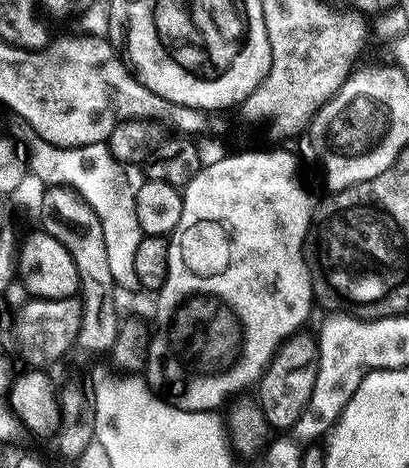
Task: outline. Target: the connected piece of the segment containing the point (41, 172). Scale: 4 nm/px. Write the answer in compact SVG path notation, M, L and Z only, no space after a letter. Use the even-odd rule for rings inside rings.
M29 132L21 139L29 172L36 175L45 186L64 184L72 186L95 211L108 252L110 273L115 286L121 290L139 292L139 277L136 274L137 246L144 237L136 216L135 184L125 171L125 166L112 157L109 144L92 143L86 146L60 147L44 141L38 134Z

